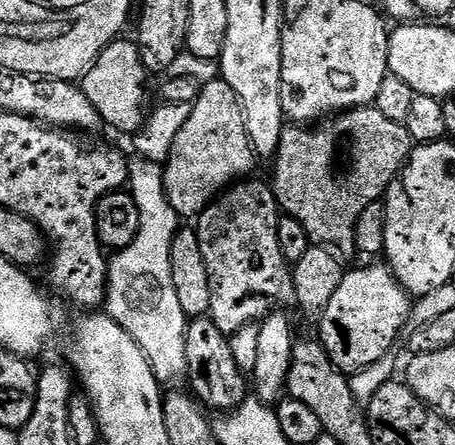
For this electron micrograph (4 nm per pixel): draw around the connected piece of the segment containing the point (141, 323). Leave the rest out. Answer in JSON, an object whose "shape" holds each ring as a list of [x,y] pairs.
{"shape":[[[136,159],[130,165],[130,192],[138,203],[140,212],[140,230],[130,243],[130,247],[119,250],[108,263],[108,295],[106,298],[107,316],[114,319],[142,347],[154,375],[161,383],[185,380],[186,367],[186,335],[188,334],[189,317],[182,311],[182,303],[178,303],[178,295],[174,292],[174,275],[170,275],[170,255],[174,235],[178,228],[178,218],[174,207],[166,199],[164,186],[164,170],[155,161]]]}

